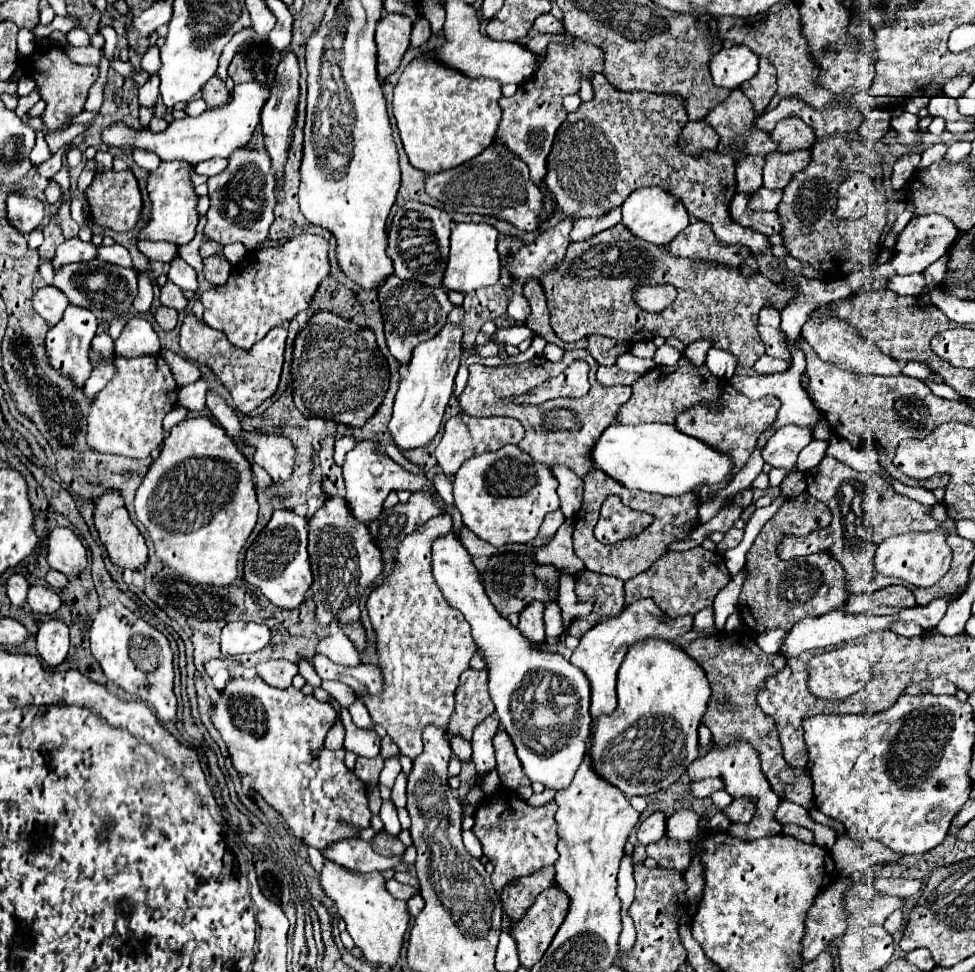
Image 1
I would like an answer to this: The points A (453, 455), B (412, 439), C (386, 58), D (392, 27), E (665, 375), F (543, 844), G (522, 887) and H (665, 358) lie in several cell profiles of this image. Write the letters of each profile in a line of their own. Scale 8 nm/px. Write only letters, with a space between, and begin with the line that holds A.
A
B
C D
E
F
G
H

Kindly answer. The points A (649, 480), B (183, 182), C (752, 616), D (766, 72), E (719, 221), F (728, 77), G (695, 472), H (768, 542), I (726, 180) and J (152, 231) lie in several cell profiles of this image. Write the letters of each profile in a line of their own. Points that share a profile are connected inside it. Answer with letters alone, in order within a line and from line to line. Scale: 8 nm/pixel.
A G
B J
C H
D
E I
F

